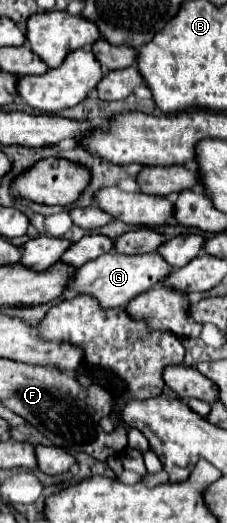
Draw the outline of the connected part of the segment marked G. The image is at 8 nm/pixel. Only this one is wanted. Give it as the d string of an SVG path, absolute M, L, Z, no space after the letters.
M105 253L83 267L79 267L73 277L69 279L65 291L73 291L77 295L91 295L99 301L101 309L113 309L113 307L125 307L127 301L131 301L135 295L147 291L155 283L163 281L169 275L169 265L163 261L157 253L145 253L145 255L119 255L119 253Z

